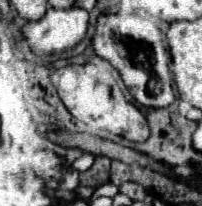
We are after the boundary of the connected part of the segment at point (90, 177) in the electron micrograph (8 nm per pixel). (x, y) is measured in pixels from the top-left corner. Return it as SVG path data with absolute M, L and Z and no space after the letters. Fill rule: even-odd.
M100 155L100 159L96 159L94 163L98 163L98 167L92 165L88 171L80 173L80 185L98 187L98 185L102 185L102 183L108 179L108 173L110 173L110 159Z

